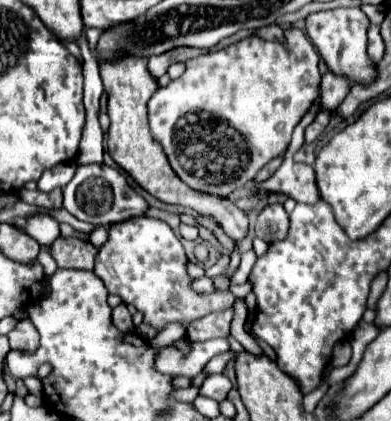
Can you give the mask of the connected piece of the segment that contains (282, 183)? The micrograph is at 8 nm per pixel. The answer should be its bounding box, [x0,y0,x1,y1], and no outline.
[248,102,318,204]

